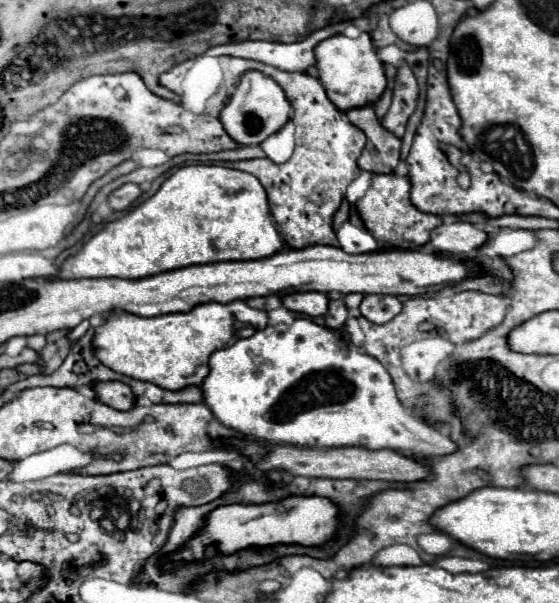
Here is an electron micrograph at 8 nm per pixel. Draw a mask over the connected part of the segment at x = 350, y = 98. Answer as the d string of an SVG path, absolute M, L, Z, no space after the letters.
M363 32L357 38L337 34L327 40L321 40L315 46L315 58L317 58L315 66L319 72L319 80L323 82L329 100L343 112L347 112L349 108L361 108L373 104L385 90L387 80L385 80L383 64L377 58L371 36L367 32Z

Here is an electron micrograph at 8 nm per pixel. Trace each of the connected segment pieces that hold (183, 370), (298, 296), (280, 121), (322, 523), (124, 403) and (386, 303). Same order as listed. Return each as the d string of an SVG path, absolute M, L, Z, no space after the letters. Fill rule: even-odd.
M243 300L229 304L205 302L189 312L161 314L161 316L135 316L129 312L113 312L103 324L95 328L91 346L95 358L107 368L129 378L157 384L165 390L181 390L189 384L199 386L209 374L207 360L213 350L227 348L239 338L251 336L257 328L267 326L263 310L249 308ZM233 318L237 318L237 332L233 334Z
M295 292L283 296L281 304L293 312L301 312L307 316L323 316L327 312L329 298L323 292Z
M249 70L239 78L235 92L229 96L227 104L219 114L219 120L225 132L237 144L261 144L267 136L277 132L289 120L289 116L291 116L291 104L287 102L281 86L263 72Z
M291 496L281 506L287 512L277 512L277 504L231 504L213 510L207 524L199 534L179 552L171 554L173 560L203 560L203 550L207 544L217 544L223 554L233 554L247 546L267 546L267 544L303 544L319 546L329 540L337 530L337 506L319 496Z
M97 382L93 384L93 390L99 402L115 410L129 410L135 406L135 396L131 388L123 382Z
M369 294L363 298L359 312L375 324L385 324L401 312L401 302L391 294Z

